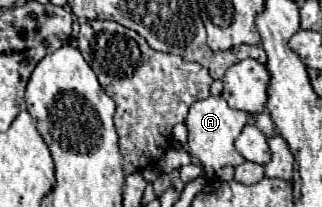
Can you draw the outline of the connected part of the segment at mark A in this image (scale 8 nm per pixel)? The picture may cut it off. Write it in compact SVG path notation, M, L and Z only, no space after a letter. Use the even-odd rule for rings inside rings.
M207 97L207 99L201 99L197 103L193 103L189 107L189 115L185 119L187 123L187 129L189 129L189 149L191 149L191 155L197 157L203 167L207 171L217 171L221 169L223 165L241 165L245 159L237 153L235 149L235 139L239 137L239 133L243 131L245 123L247 123L247 115L243 111L235 111L227 105L227 101L223 97Z

